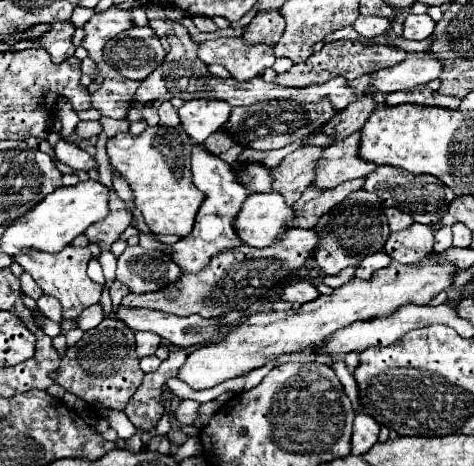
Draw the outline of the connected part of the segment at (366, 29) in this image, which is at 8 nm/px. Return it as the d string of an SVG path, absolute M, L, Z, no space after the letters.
M358 16L356 22L352 24L352 28L364 36L364 38L374 38L374 36L382 36L384 30L388 30L388 18L380 18L380 16Z

